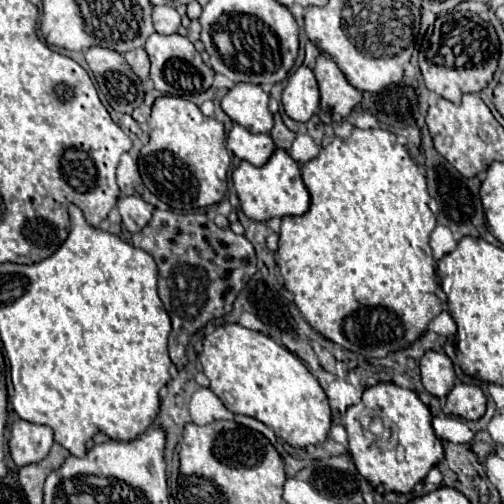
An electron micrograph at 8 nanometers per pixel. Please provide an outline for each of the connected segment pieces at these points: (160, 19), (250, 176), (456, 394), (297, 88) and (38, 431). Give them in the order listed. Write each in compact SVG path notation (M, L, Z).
M154 6L152 20L154 20L154 28L158 34L174 34L180 28L178 12L168 6Z
M276 150L272 158L256 168L248 162L242 162L232 172L232 182L238 192L242 212L256 222L268 222L272 218L284 218L284 216L302 216L308 212L310 206L310 194L300 178L300 166L288 156L286 150Z
M456 384L444 404L444 414L464 420L478 420L486 412L486 396L478 386Z
M300 66L290 78L282 92L284 112L298 122L308 122L320 104L316 78L308 66Z
M16 420L10 426L8 448L18 468L44 460L52 448L52 442L52 428L48 426L30 424L26 420Z

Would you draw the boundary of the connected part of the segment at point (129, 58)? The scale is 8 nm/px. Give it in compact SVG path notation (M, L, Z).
M136 48L136 50L128 52L124 58L126 58L126 62L130 64L130 68L134 70L134 74L136 74L142 82L146 82L146 80L148 80L148 74L150 74L150 62L148 62L148 56L146 56L144 48Z

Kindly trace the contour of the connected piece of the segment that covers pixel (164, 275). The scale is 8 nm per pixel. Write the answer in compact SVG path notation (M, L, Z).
M154 210L152 220L136 234L132 244L146 250L158 264L158 294L172 320L170 360L182 370L188 362L186 346L190 338L212 318L232 312L232 304L246 282L256 272L256 254L246 236L222 230L204 214L174 214Z

